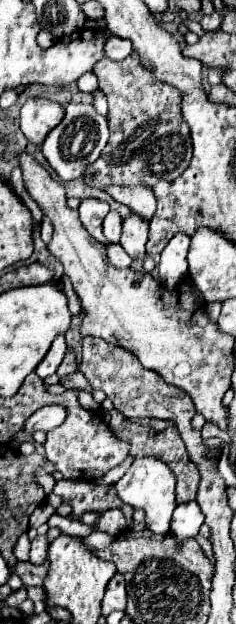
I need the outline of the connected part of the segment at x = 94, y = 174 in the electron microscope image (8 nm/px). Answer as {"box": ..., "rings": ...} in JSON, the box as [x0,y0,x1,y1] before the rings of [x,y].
{"box":[86,53,192,189],"rings":[[[134,53],[120,63],[102,59],[96,63],[94,73],[100,89],[108,97],[110,139],[98,161],[86,169],[86,185],[96,189],[106,189],[110,185],[152,187],[160,179],[174,181],[174,177],[184,173],[192,159],[192,141],[188,125],[182,121],[180,93],[156,81],[138,63]]]}

